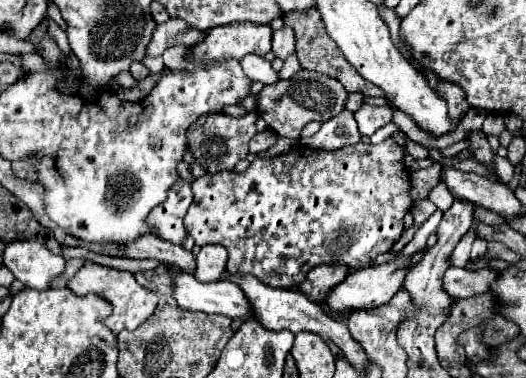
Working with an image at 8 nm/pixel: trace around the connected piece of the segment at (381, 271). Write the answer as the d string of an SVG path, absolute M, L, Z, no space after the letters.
M401 258L401 260L395 260L395 262L387 262L387 264L379 264L379 266L367 266L367 268L357 268L357 270L351 270L349 276L339 282L337 286L333 286L323 304L327 304L333 312L351 312L351 310L371 310L371 308L377 308L379 304L385 304L389 302L395 292L401 288L403 284L403 278L405 278L405 264L409 262L409 258Z

